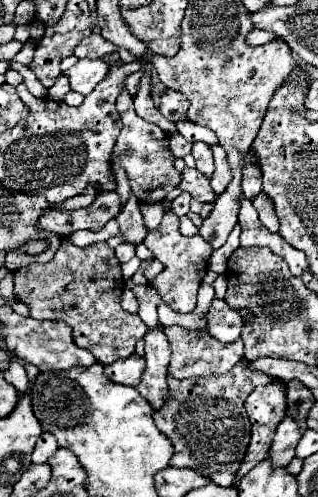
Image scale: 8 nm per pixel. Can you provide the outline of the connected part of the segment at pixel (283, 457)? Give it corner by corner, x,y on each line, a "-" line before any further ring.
286,417
278,425
272,445
270,445
270,451
268,451
272,469
288,467
288,463
294,459
294,449
298,445
298,441
300,441
300,429
298,429
296,421
292,421
292,417

